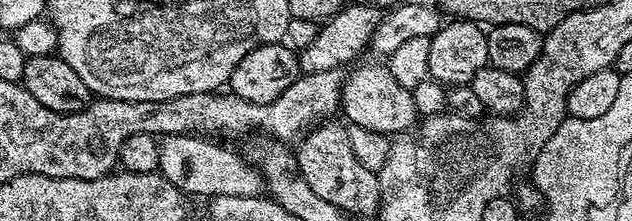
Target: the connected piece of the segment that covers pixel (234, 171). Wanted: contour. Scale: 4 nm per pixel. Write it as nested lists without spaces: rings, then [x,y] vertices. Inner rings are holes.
[[[166,134],[159,139],[159,173],[186,196],[202,198],[256,196],[263,191],[259,170],[243,156],[224,148],[213,139],[191,134]]]

